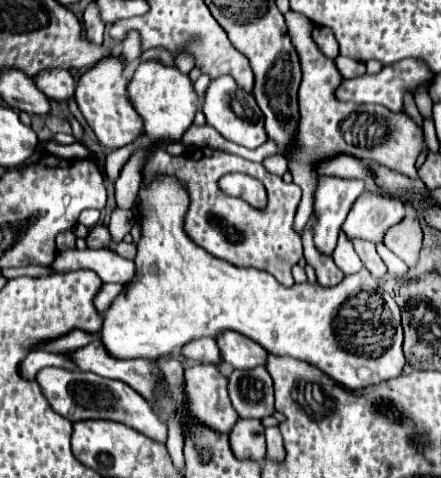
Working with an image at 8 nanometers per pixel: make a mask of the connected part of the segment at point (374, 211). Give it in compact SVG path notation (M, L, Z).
M365 190L356 205L352 205L342 229L350 239L368 239L380 243L386 229L396 225L406 215L406 205L398 199L390 199Z

